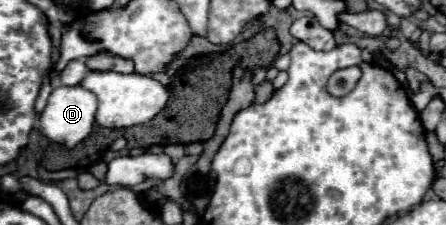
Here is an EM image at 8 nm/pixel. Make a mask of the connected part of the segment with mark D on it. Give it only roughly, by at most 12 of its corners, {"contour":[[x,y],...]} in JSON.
{"contour":[[60,85],[40,115],[40,131],[76,147],[92,133],[98,99]]}

